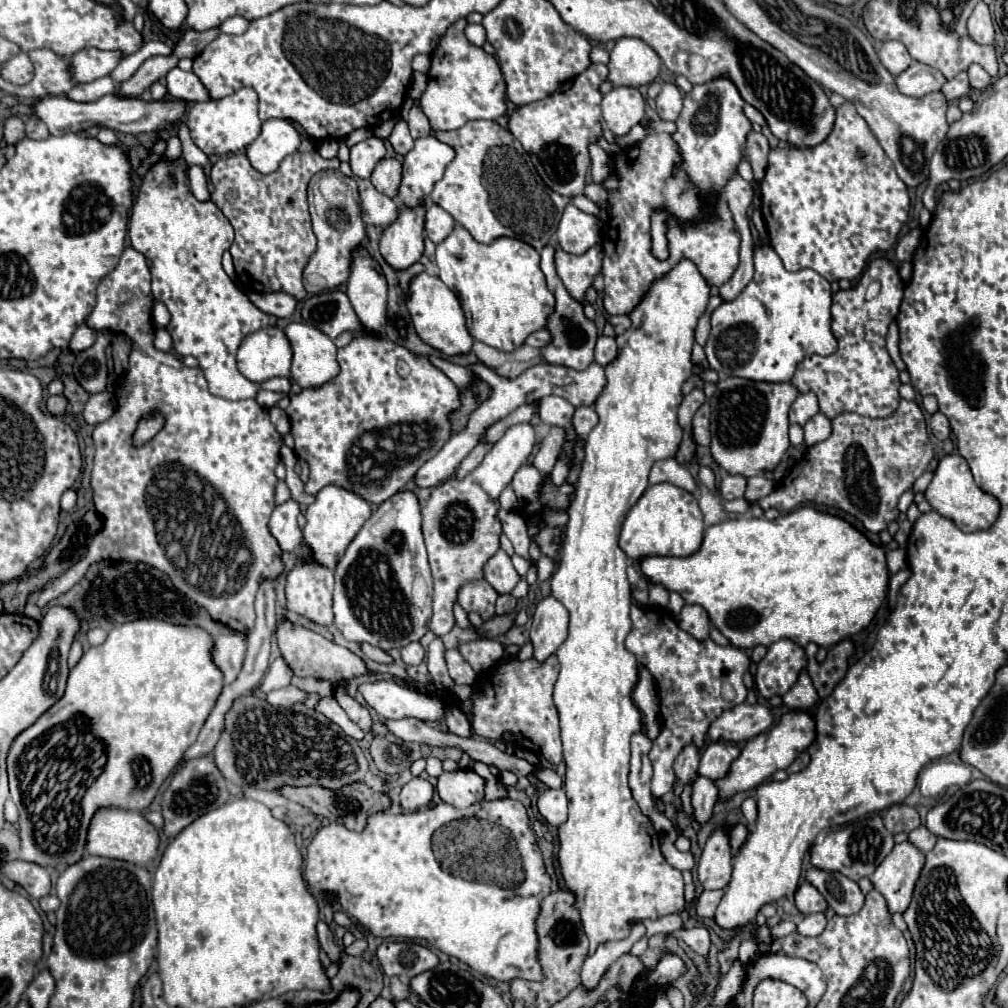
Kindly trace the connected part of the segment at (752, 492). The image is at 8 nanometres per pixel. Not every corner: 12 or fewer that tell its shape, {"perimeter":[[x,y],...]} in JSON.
{"perimeter":[[765,477],[747,479],[745,499],[757,503],[775,489]]}

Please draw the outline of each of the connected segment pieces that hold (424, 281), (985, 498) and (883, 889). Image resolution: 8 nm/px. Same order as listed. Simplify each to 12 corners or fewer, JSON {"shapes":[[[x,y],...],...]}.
{"shapes":[[[427,273],[413,279],[417,335],[443,355],[467,355],[473,337],[457,295]],[[939,459],[929,505],[961,531],[995,523],[999,501],[983,493],[967,461]],[[903,841],[869,875],[889,913],[905,913],[925,855]]]}

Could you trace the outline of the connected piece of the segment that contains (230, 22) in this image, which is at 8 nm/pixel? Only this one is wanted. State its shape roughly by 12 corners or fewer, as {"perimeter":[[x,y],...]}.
{"perimeter":[[241,15],[227,19],[219,29],[223,33],[241,35],[249,21]]}

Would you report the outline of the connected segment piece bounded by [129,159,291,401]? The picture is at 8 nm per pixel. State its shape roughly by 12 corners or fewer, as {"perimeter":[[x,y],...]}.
{"perimeter":[[183,159],[143,177],[129,219],[175,351],[213,395],[291,391],[237,371],[277,319],[223,271],[233,227]]}

